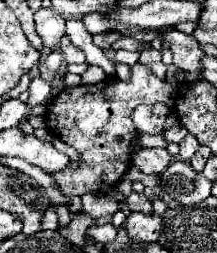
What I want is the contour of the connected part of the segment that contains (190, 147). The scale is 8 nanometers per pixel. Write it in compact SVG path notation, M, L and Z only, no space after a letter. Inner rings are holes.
M188 134L182 142L180 142L180 160L190 160L192 156L194 156L194 152L198 150L198 140L192 136L192 134Z

